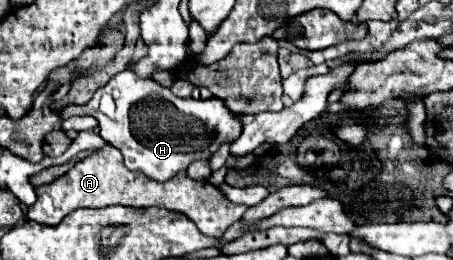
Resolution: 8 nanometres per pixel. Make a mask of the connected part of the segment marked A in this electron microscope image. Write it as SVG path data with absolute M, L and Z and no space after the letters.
M106 144L100 150L94 150L84 160L76 162L70 172L56 178L54 182L38 186L36 196L38 200L28 208L28 218L46 226L60 224L66 214L78 208L106 208L114 204L134 206L134 208L158 206L158 208L178 210L186 214L200 228L200 232L212 238L220 238L224 230L230 224L242 220L246 212L246 206L236 206L228 202L228 198L216 186L204 180L198 180L198 182L190 180L186 172L180 172L176 180L168 180L168 184L156 184L154 180L148 180L142 172L132 172L124 168L120 150L114 148L112 144Z

